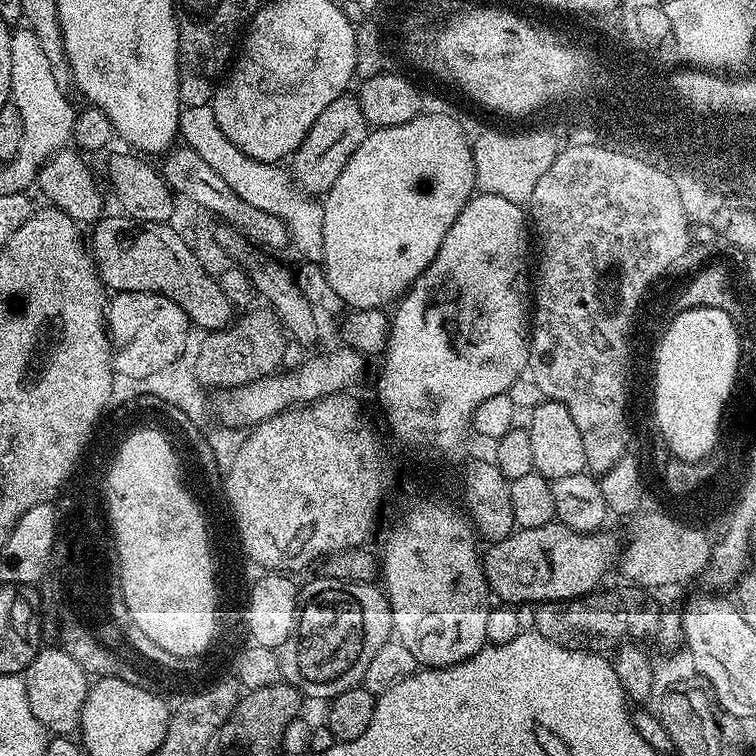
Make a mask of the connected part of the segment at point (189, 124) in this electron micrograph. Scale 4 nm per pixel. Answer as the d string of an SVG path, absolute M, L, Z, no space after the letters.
M208 104L185 107L180 113L179 139L202 158L202 162L220 174L238 195L250 202L258 210L270 214L284 225L291 247L297 248L308 262L320 262L324 259L324 243L322 242L322 222L324 221L324 205L315 195L309 194L297 186L293 177L283 167L276 164L258 162L246 153L240 152L238 146L231 144L222 134L218 122L214 118Z

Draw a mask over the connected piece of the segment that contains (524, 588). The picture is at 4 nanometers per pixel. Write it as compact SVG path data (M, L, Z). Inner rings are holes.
M552 521L548 523L544 527L532 527L532 528L518 528L515 529L511 535L502 539L500 541L493 541L489 546L488 550L485 549L485 552L482 556L482 563L484 566L484 577L488 583L489 589L493 595L498 594L499 598L503 603L520 605L520 602L528 602L532 600L530 603L543 603L549 600L569 600L569 599L577 599L586 595L589 595L603 578L604 574L609 570L610 566L615 562L617 563L619 554L620 554L620 545L618 546L618 540L616 537L606 534L607 531L600 531L598 533L580 533L576 531L570 530L564 524L561 524L557 521Z

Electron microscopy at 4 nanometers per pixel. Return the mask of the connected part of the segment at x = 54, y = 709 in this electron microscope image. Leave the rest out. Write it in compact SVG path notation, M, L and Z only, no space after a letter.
M44 646L30 662L30 666L24 669L22 675L26 686L26 698L30 702L30 710L34 710L34 718L38 718L38 722L42 722L45 728L49 730L57 728L60 731L57 733L75 733L80 723L80 711L86 702L90 687L90 676L84 672L82 666L74 658L70 658L70 654L66 654L62 647Z

